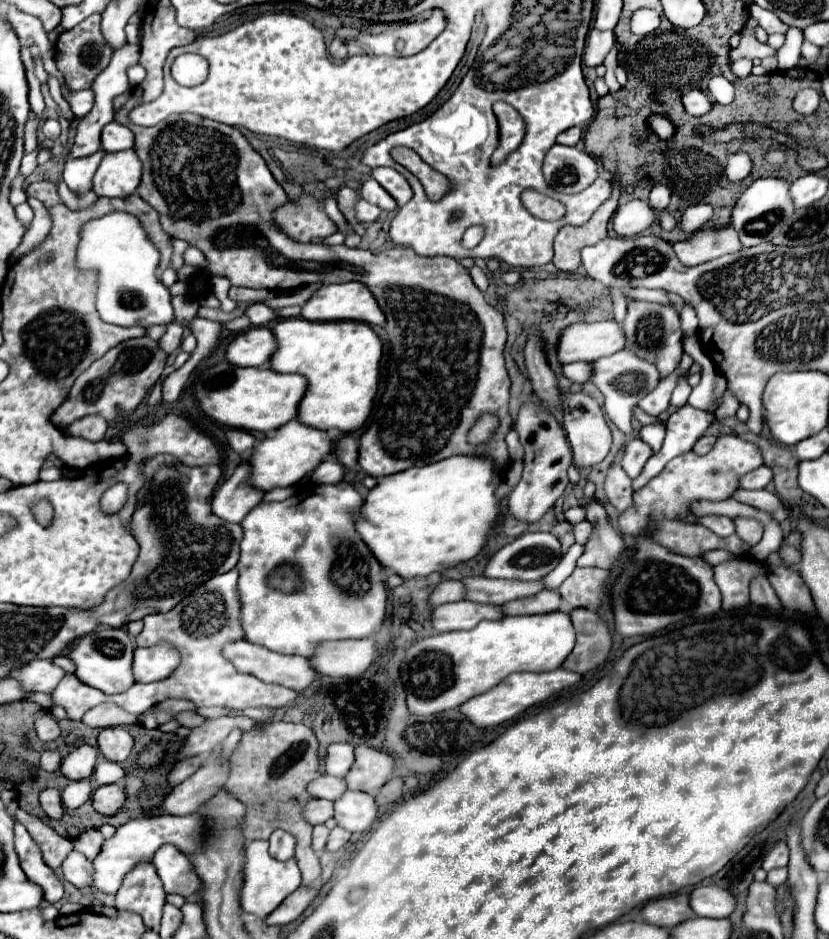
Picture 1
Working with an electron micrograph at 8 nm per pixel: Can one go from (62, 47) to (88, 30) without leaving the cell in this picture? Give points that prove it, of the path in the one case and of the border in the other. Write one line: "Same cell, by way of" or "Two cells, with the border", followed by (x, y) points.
Same cell, by way of (77, 44)

